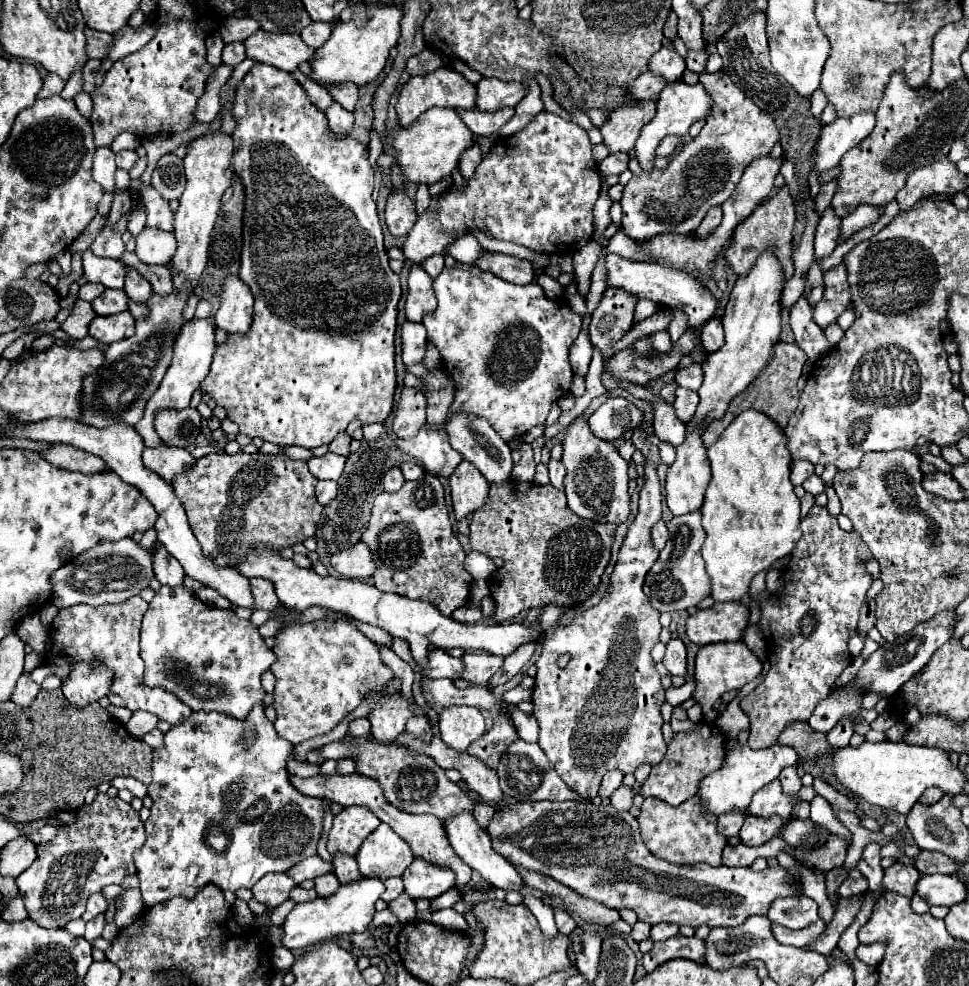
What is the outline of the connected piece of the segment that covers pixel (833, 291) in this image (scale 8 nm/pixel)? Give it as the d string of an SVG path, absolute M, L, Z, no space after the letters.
M834 266L824 272L824 298L814 306L814 322L822 328L836 322L836 318L850 306L850 286L846 280L846 266Z

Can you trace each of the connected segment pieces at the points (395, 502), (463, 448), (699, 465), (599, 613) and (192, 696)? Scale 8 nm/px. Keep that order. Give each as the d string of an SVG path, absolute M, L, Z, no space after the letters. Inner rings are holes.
M422 474L394 494L378 494L370 524L360 540L372 550L372 558L376 558L376 574L372 580L378 590L428 600L444 616L450 616L468 602L474 578L464 570L466 554L452 532L444 488L434 474Z
M450 414L450 420L446 424L446 432L450 438L450 444L456 452L462 454L464 460L472 462L484 476L486 480L492 484L502 484L510 478L512 474L512 458L510 458L510 448L508 444L492 430L492 426L488 426L488 422L484 422L484 418L472 418L472 414Z
M694 430L686 436L684 444L680 444L676 448L676 462L670 466L668 476L666 476L666 502L668 508L674 516L682 516L682 514L690 514L700 510L702 506L702 498L704 498L704 490L710 482L710 466L706 460L706 448L702 444L700 438L700 430Z
M644 460L644 486L640 490L638 514L630 524L630 530L622 542L618 562L610 576L610 588L600 604L574 616L566 626L560 626L542 644L542 654L536 662L538 674L534 684L534 716L540 724L540 748L552 762L554 770L560 774L564 784L578 792L586 802L596 798L600 780L608 770L620 770L622 774L634 774L640 764L656 766L666 754L666 742L662 738L662 716L660 706L664 702L664 688L660 684L660 674L650 656L654 644L658 644L658 634L662 630L658 618L660 612L654 610L642 590L648 570L658 560L658 552L650 544L650 528L662 518L662 486L656 474L656 464ZM568 654L570 660L564 668L558 668L558 658Z
M162 586L156 592L142 620L140 656L146 662L146 672L144 672L146 686L160 686L174 692L194 712L216 710L236 720L244 720L256 704L258 706L264 704L266 692L260 684L260 676L274 662L274 652L264 644L262 636L250 624L250 620L240 620L232 610L206 606L196 596L188 594L182 586L178 588Z

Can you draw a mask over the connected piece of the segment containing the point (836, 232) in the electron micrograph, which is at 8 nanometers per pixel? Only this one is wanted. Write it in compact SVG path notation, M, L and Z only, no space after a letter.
M828 206L824 210L824 214L820 216L820 222L818 222L818 228L816 228L816 258L824 258L828 256L834 248L836 248L836 240L840 236L840 218L836 218L832 206Z

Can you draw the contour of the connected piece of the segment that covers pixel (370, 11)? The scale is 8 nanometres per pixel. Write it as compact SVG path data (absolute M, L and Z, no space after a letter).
M360 2L354 8L352 20L348 24L336 24L330 40L316 50L316 58L312 58L312 74L310 78L326 88L332 88L342 82L352 82L356 86L366 86L378 78L384 70L386 60L390 56L390 48L396 46L400 36L400 20L402 8L398 6L382 6L382 4L366 4Z

